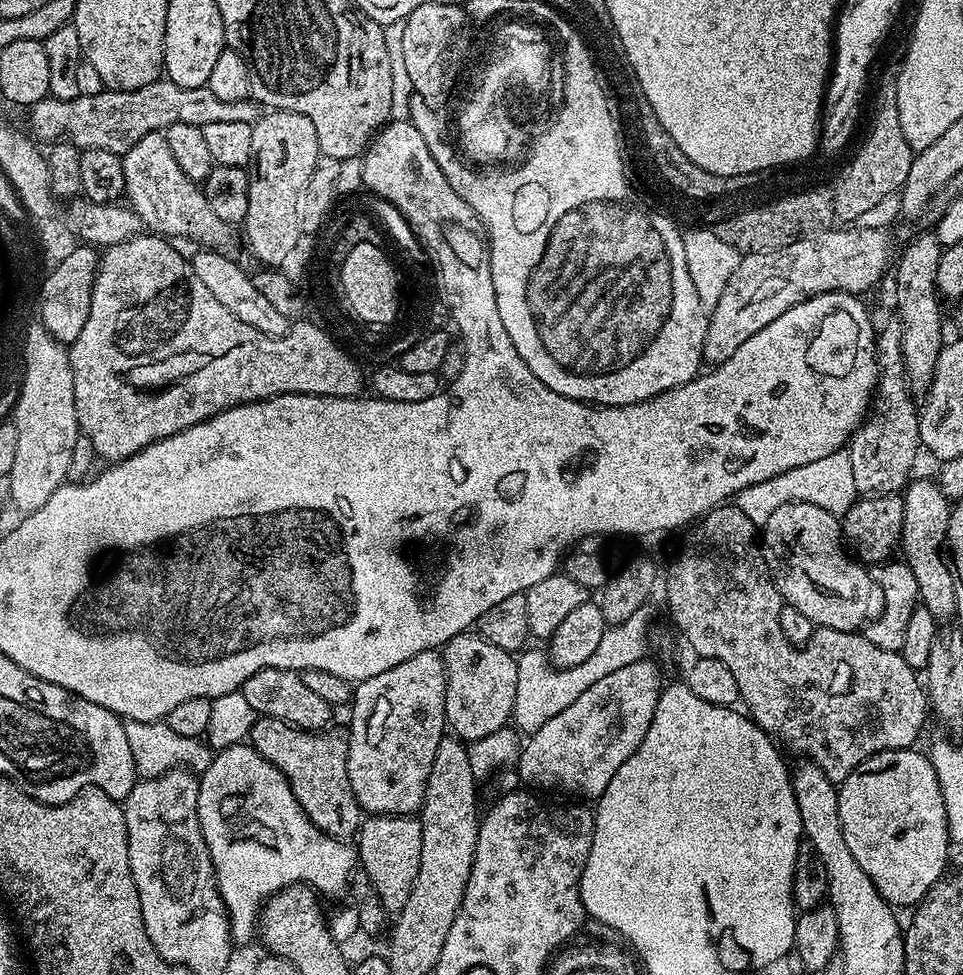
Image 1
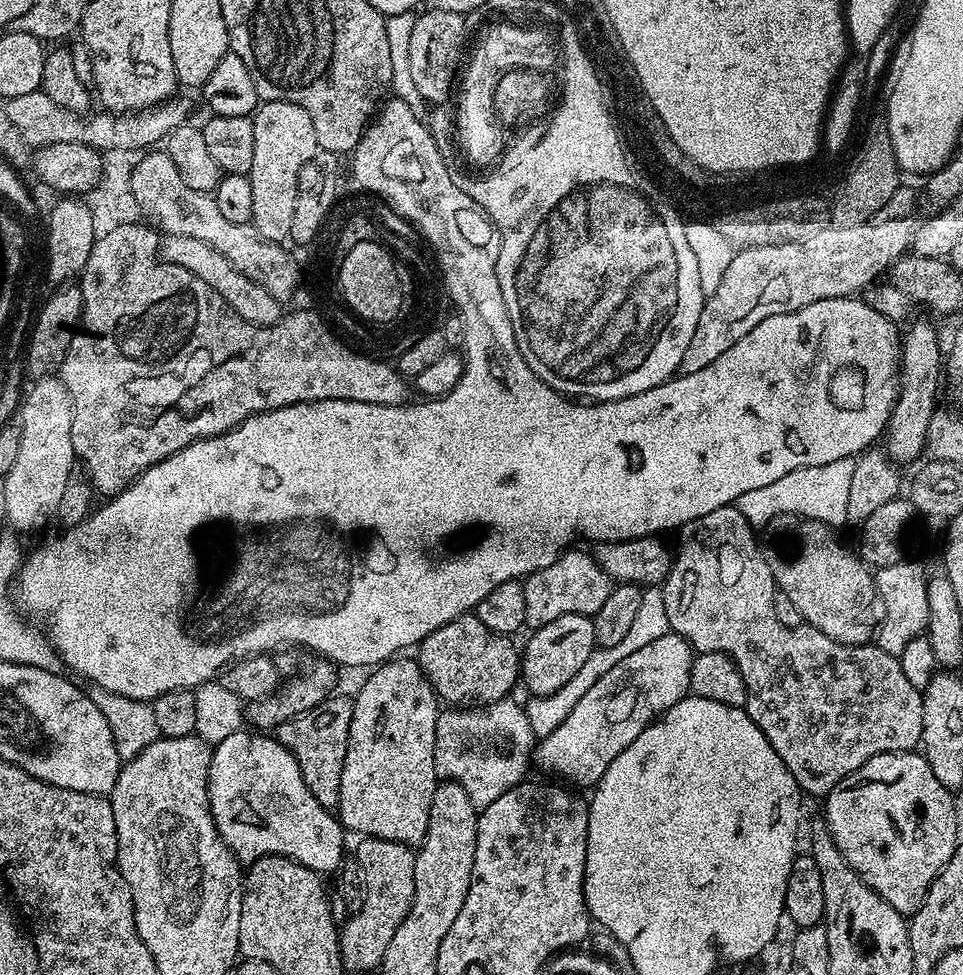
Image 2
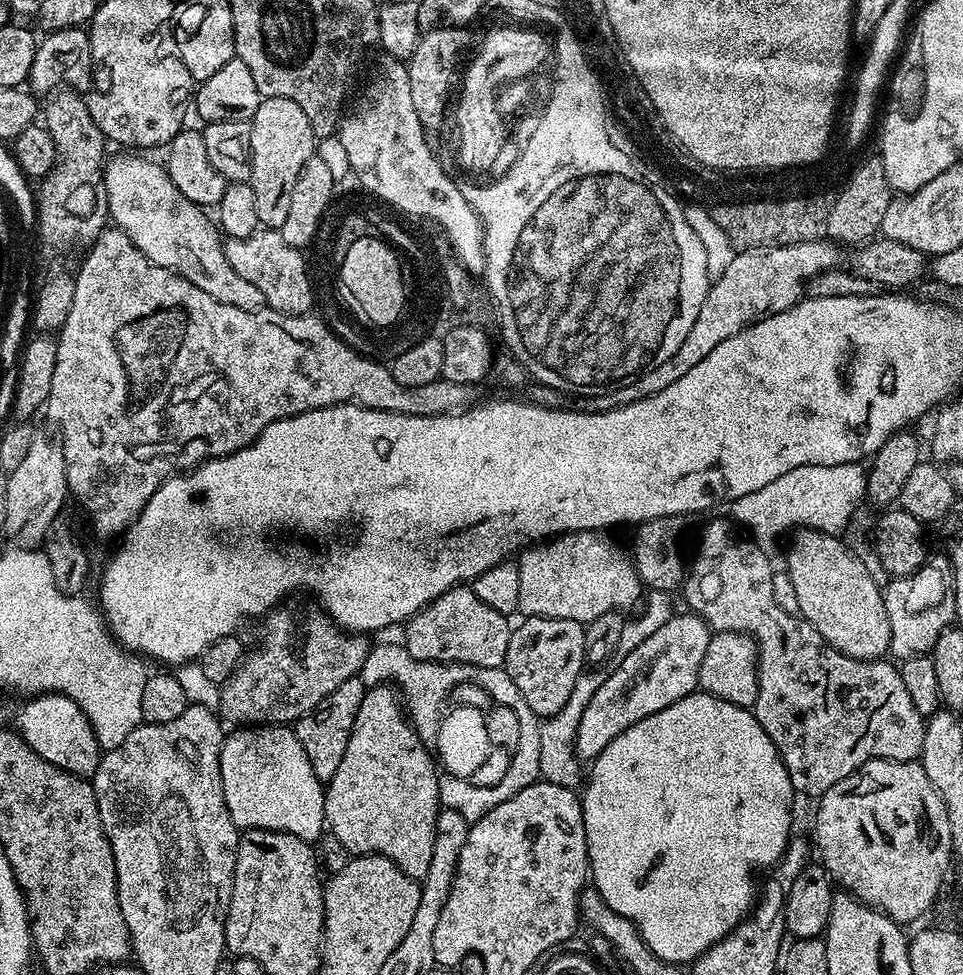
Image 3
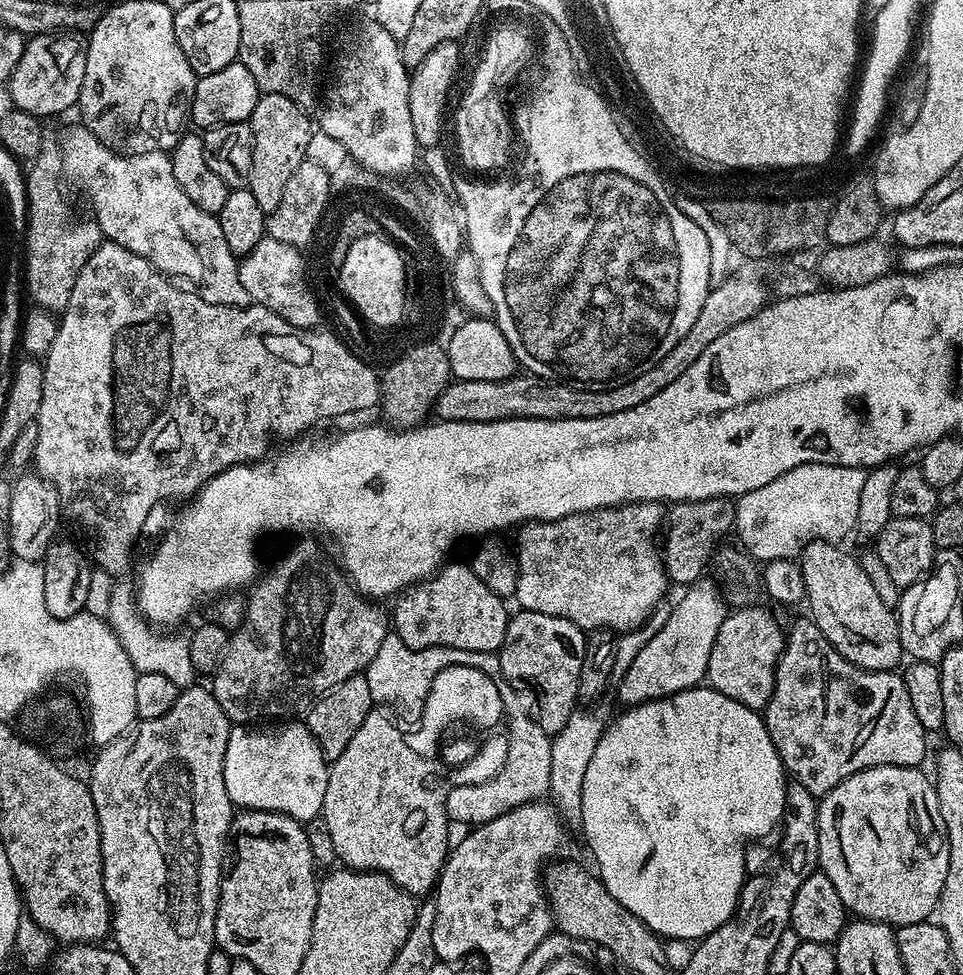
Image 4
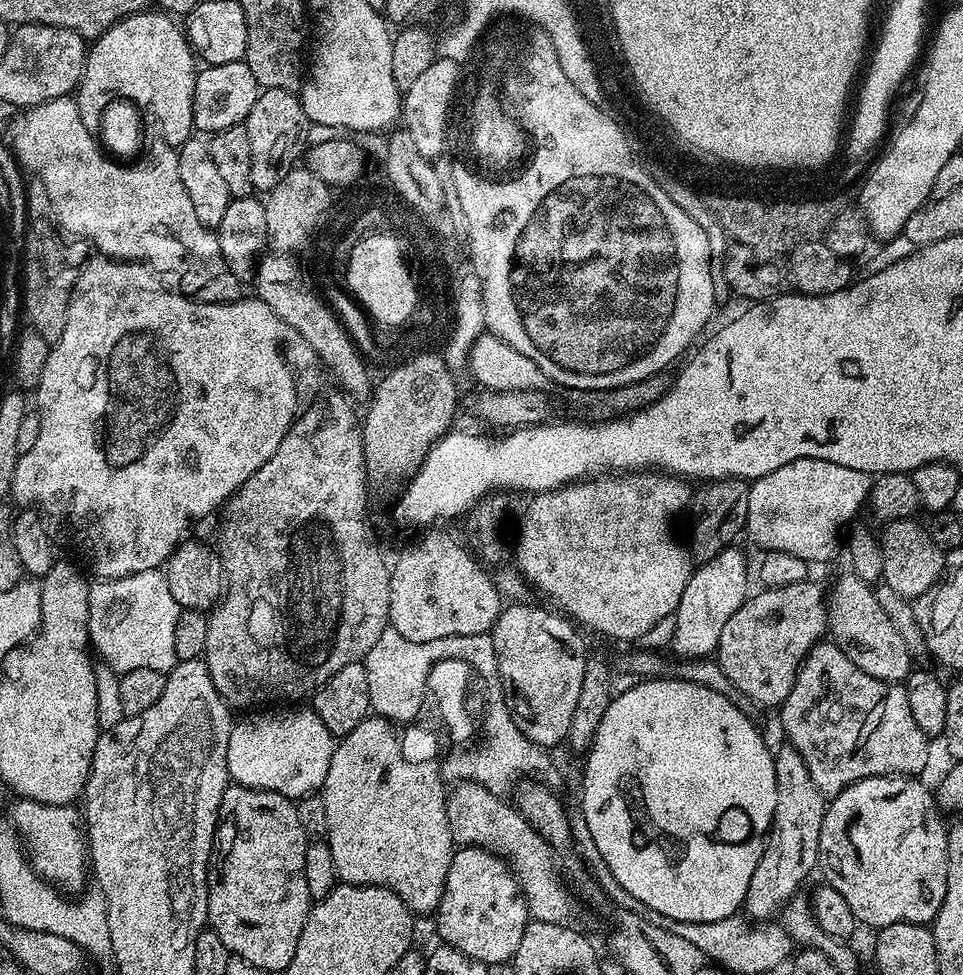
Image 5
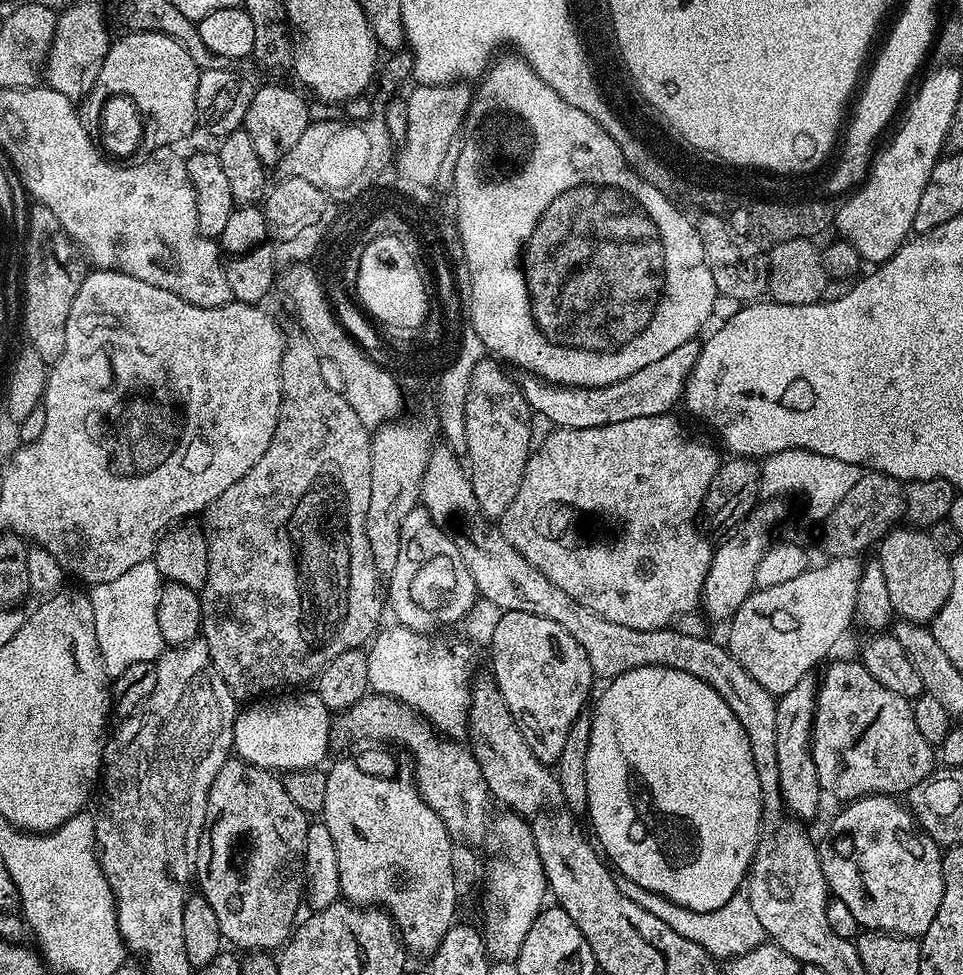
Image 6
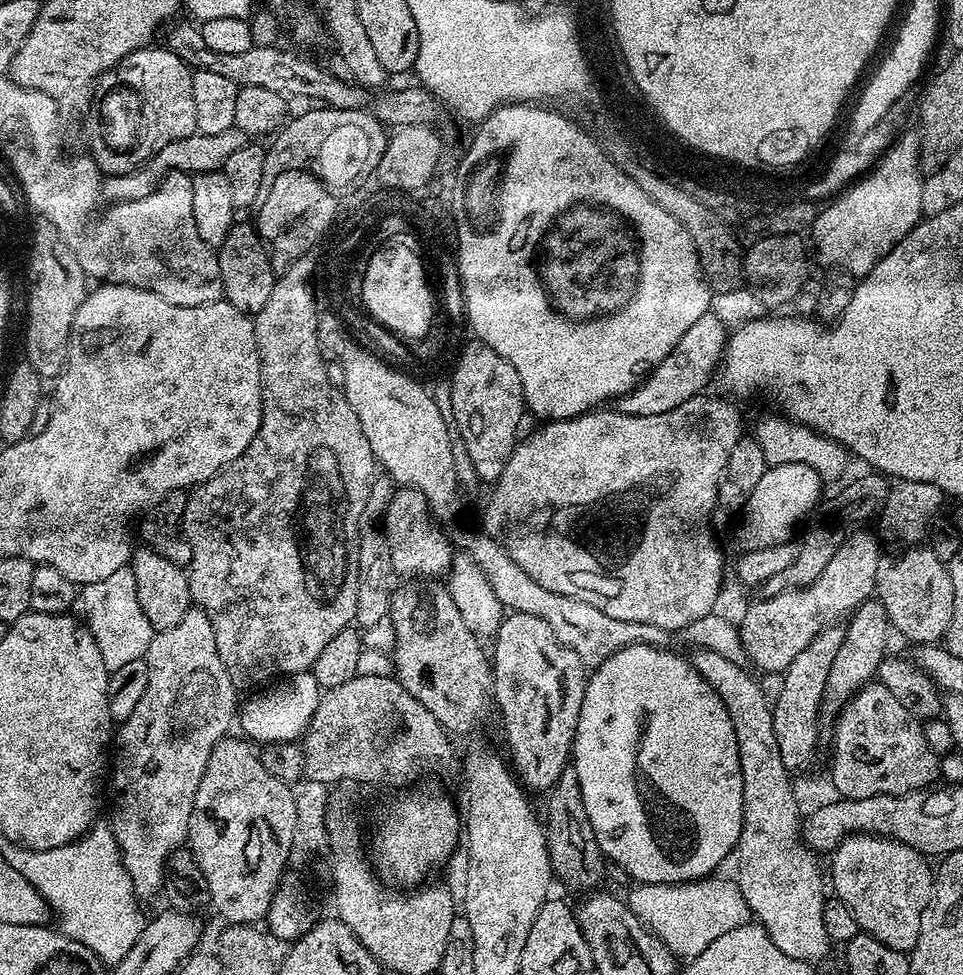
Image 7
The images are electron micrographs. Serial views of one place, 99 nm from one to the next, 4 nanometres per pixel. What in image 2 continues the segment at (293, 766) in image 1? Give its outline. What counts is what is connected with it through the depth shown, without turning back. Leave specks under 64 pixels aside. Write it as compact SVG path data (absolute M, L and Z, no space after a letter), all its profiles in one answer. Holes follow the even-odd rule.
M333 694L318 706L298 714L292 720L282 722L274 730L276 741L290 750L302 770L310 794L318 798L324 808L335 809L340 802L342 786L342 766L346 762L346 750L350 738L350 718L352 717L353 697Z

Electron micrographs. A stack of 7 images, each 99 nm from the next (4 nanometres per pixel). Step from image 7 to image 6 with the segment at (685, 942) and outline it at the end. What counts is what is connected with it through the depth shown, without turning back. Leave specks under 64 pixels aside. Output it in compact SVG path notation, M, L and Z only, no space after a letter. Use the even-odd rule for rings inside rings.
M615 873L614 878L618 890L621 891L626 898L637 902L644 910L649 910L656 918L666 923L666 926L670 926L675 937L684 937L689 939L690 942L702 946L702 948L715 959L733 959L765 943L766 934L765 931L762 930L762 922L759 921L754 910L751 909L747 895L738 894L734 898L730 898L725 906L714 911L686 910L685 907L670 902L669 899L658 895L656 892L642 890L639 884L631 881L630 878L626 878L620 873Z

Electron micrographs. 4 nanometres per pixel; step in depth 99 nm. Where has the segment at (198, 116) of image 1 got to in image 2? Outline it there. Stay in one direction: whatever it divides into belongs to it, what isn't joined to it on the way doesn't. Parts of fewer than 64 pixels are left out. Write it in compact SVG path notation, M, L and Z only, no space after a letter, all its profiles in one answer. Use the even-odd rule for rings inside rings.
M41 90L34 94L18 94L18 98L7 101L6 114L10 116L10 122L14 122L14 130L22 134L22 138L32 150L60 142L84 143L102 153L108 150L148 150L159 145L156 144L159 140L160 143L167 141L168 135L178 126L189 123L187 102L176 99L169 98L155 108L142 108L119 114L107 110L81 114L58 106L58 102L51 100Z

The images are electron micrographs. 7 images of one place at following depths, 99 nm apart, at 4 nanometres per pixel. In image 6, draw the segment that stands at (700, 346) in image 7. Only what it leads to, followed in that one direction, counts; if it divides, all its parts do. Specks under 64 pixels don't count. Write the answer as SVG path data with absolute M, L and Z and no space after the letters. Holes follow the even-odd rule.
M687 340L682 342L682 346L670 350L670 354L662 354L662 358L642 366L642 370L634 370L634 374L626 374L618 382L610 382L606 386L575 388L552 384L531 374L521 375L524 377L519 377L518 383L537 417L545 416L556 428L590 430L590 426L610 426L630 418L650 418L671 413L672 407L681 403L684 385L694 370L694 362L698 362L699 353L700 344L696 340Z

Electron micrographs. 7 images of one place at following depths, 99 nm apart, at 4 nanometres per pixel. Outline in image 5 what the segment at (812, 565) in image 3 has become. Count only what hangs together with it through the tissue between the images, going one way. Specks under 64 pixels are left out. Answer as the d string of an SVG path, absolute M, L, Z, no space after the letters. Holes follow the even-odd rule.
M856 575L840 576L832 592L830 588L828 632L834 643L844 649L850 662L854 662L854 666L874 678L895 684L907 680L914 671L914 653L907 648L898 630L894 628L894 623L879 606L873 587Z

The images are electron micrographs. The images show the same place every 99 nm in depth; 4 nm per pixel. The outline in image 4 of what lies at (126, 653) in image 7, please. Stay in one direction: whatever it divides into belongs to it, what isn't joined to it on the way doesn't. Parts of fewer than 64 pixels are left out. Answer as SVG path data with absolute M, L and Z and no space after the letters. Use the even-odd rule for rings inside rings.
M118 585L110 594L108 606L104 610L108 624L130 654L137 673L166 674L181 690L195 685L198 673L190 661L189 639L184 636L164 636L144 618L136 602L135 591L128 585Z

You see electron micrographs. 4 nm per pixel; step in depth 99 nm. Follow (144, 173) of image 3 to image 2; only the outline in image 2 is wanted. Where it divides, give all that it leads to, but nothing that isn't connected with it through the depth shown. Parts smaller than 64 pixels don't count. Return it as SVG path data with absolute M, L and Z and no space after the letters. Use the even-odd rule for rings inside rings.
M170 236L163 241L162 256L167 263L182 266L202 278L202 282L206 282L206 286L217 292L246 322L270 328L280 321L281 301L275 300L269 292L262 290L262 286L250 282L250 278L246 278L233 264L226 262L226 258L218 254L218 250L206 246L206 242L198 242L198 238Z

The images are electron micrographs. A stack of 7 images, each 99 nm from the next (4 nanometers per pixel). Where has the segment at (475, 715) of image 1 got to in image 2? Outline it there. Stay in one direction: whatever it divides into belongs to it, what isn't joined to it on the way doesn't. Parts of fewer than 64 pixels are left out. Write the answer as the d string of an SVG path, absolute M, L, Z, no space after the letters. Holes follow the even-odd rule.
M465 614L446 622L434 634L430 634L418 645L418 663L420 669L426 674L429 682L436 690L436 695L448 706L476 706L480 703L491 706L497 700L503 700L508 692L520 680L520 658L518 648L512 645L512 636L504 636L500 632L492 632L474 614Z

